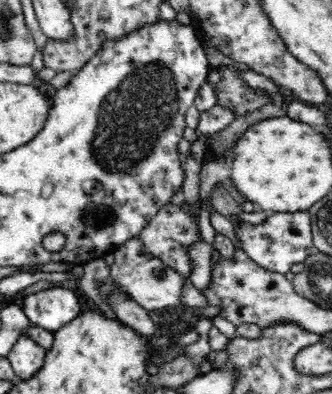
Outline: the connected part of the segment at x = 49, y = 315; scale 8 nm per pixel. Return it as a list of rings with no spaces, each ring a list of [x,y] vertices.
[[[61,286],[25,296],[20,304],[32,325],[53,333],[74,320],[81,313],[80,307],[83,305],[74,290]]]

